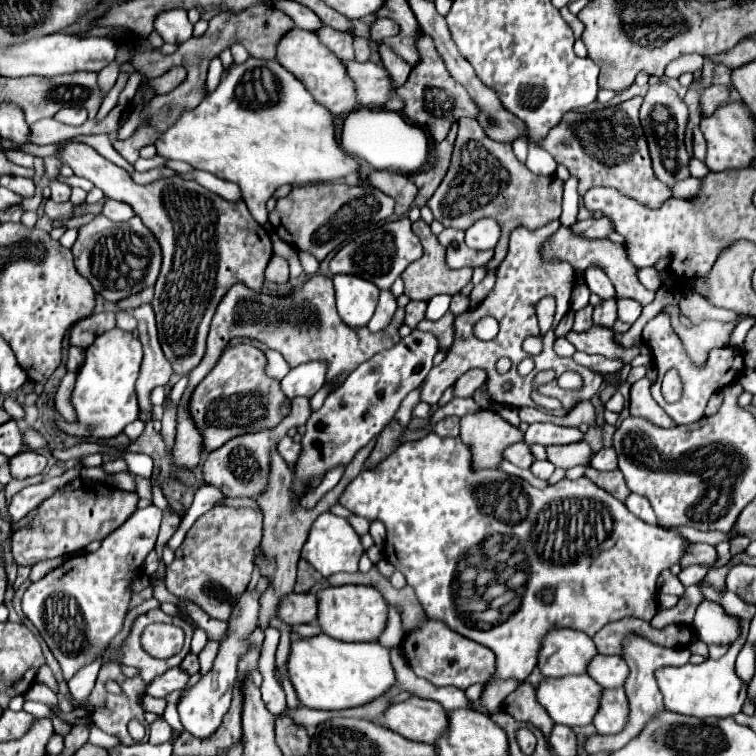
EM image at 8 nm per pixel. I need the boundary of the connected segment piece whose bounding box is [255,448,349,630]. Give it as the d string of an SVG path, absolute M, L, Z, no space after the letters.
M277 448L271 450L271 474L267 478L267 490L263 490L263 494L259 494L259 498L255 498L255 502L259 504L259 508L265 514L265 522L263 522L263 540L261 540L261 552L255 558L255 564L261 570L261 576L265 576L269 580L269 588L261 594L259 602L261 602L261 610L259 610L259 628L265 630L269 626L269 620L277 616L277 606L279 600L293 592L295 586L295 570L297 570L297 562L299 562L299 554L303 548L303 542L307 540L309 528L313 524L313 520L327 512L333 504L337 504L339 494L345 490L345 486L349 484L349 474L345 472L341 482L329 490L315 508L307 510L303 508L299 502L295 502L295 498L291 498L291 482L285 482L285 478L291 478L291 470L287 466L287 462L279 456Z

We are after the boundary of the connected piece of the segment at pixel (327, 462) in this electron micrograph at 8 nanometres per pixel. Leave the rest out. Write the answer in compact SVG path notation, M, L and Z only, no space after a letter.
M413 330L399 344L389 350L375 354L371 360L363 362L343 386L329 394L323 408L313 412L307 420L307 430L303 434L303 452L295 466L293 492L299 498L305 488L309 488L309 478L325 474L337 464L349 464L359 448L363 448L371 438L375 438L395 416L401 400L415 390L429 370L433 368L433 356L439 350L439 342L433 334Z

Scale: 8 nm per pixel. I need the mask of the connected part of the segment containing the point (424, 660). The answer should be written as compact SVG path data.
M425 618L415 630L405 634L401 650L409 668L419 678L433 682L435 686L455 686L465 690L475 682L487 682L491 674L495 674L495 654L489 648L475 644L461 634L455 634L439 620Z

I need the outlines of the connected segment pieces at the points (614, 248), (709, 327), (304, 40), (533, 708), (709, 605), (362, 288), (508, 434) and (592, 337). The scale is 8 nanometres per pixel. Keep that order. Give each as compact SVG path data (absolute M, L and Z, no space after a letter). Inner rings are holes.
M561 226L555 234L551 234L551 238L547 238L547 242L543 242L543 258L547 258L547 262L561 262L561 260L569 262L577 276L587 266L599 264L615 286L615 300L631 298L631 300L637 300L641 306L647 306L655 298L655 294L651 290L647 290L643 284L639 284L637 268L627 260L627 250L623 244L613 244L605 238L603 240L587 240L577 234L571 234L571 230L567 226Z
M665 306L661 312L665 312L671 318L673 330L679 332L679 338L683 342L683 348L687 350L691 362L695 366L703 366L707 362L707 352L715 346L727 346L731 332L737 324L723 324L717 320L701 320L699 324L693 324L679 306Z
M293 28L291 32L287 32L277 46L277 58L275 58L283 68L287 68L291 74L295 74L295 78L299 78L303 82L303 86L311 92L311 96L315 98L315 102L319 102L321 106L325 106L331 114L335 116L345 116L349 114L355 104L355 84L353 80L347 76L347 70L343 66L343 62L329 50L325 48L315 32L309 30L301 30L301 28Z
M523 682L517 686L515 692L511 692L505 702L503 702L503 710L509 712L515 720L523 720L523 722L531 722L535 724L547 738L549 732L553 728L553 720L549 718L549 714L535 702L535 688L529 682Z
M701 602L695 612L693 628L705 644L733 644L739 636L739 622L727 616L717 602Z
M335 274L333 284L341 320L355 328L367 326L379 300L379 288L353 274Z
M493 410L469 414L461 422L465 426L461 438L473 452L473 468L497 468L503 460L503 450L509 444L523 440L523 432Z
M593 324L591 330L585 330L585 332L567 332L565 336L579 352L585 352L585 354L601 354L605 358L619 358L623 364L629 364L637 354L639 354L639 348L641 344L635 344L631 348L625 348L625 346L619 346L617 340L615 340L615 334L611 328L605 328L605 326L597 326Z

